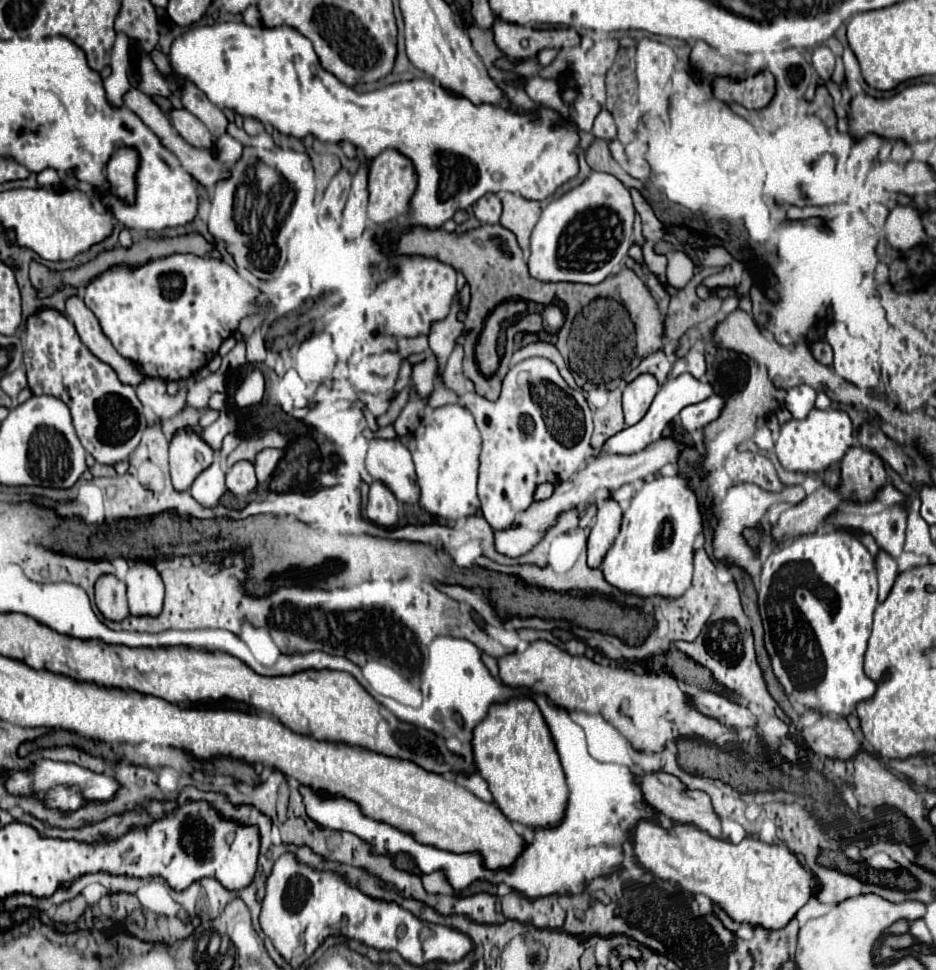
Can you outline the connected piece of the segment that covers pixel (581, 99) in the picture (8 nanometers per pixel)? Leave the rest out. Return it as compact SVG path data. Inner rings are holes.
M582 92L582 94L578 96L578 100L572 104L572 108L574 108L576 114L578 114L578 126L580 126L580 130L582 130L582 132L590 132L596 116L598 116L600 110L602 110L602 104L598 104L594 98L590 98L590 94Z

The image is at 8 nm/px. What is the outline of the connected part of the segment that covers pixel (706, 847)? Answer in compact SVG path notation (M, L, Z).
M640 820L634 828L632 850L638 864L656 878L674 880L692 894L708 896L712 902L724 908L724 912L736 922L746 922L768 930L784 928L796 916L796 912L806 904L806 900L814 894L812 874L798 862L798 858L784 844L766 844L754 836L746 836L740 844L732 844L730 840L710 836L708 832L700 830L694 824L674 822L672 828L668 830L658 822Z

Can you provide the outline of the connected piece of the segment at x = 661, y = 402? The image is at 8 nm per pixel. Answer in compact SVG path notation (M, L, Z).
M682 374L682 376L676 376L676 378L668 378L666 384L660 386L660 392L656 394L656 398L654 398L648 414L642 418L642 422L630 426L630 428L624 428L624 430L618 432L614 438L610 438L610 442L606 442L606 446L604 446L604 452L608 452L608 454L634 454L634 452L644 450L648 444L652 444L652 442L656 442L658 438L662 438L664 428L666 428L686 406L700 404L700 402L708 400L712 394L714 394L714 386L712 386L710 382L702 382L702 380L694 378L692 374Z

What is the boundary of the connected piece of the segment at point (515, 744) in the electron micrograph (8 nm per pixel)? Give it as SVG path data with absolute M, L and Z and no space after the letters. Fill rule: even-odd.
M532 698L490 706L488 716L474 728L472 758L476 770L488 782L496 806L508 820L530 828L550 828L562 820L568 788L550 730Z

